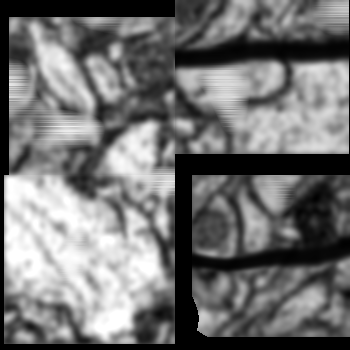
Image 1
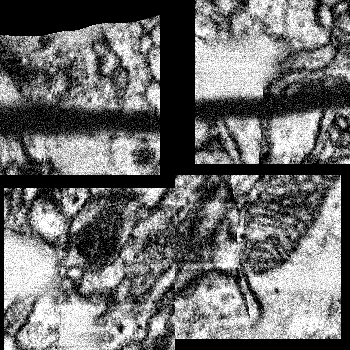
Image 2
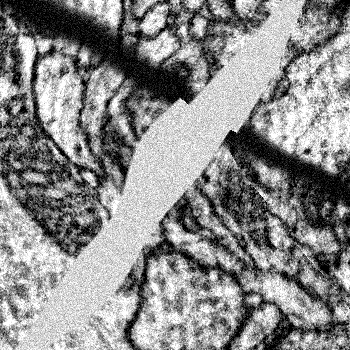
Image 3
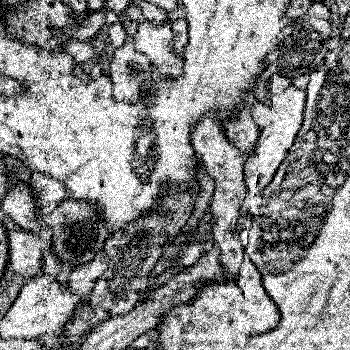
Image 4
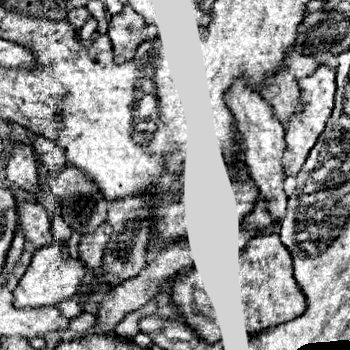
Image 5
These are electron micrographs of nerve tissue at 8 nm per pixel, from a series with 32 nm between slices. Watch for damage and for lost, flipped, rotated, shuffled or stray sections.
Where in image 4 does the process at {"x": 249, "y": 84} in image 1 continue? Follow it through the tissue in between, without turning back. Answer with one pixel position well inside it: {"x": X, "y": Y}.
{"x": 218, "y": 333}

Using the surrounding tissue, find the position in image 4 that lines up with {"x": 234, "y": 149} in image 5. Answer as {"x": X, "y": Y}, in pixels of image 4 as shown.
{"x": 200, "y": 193}

